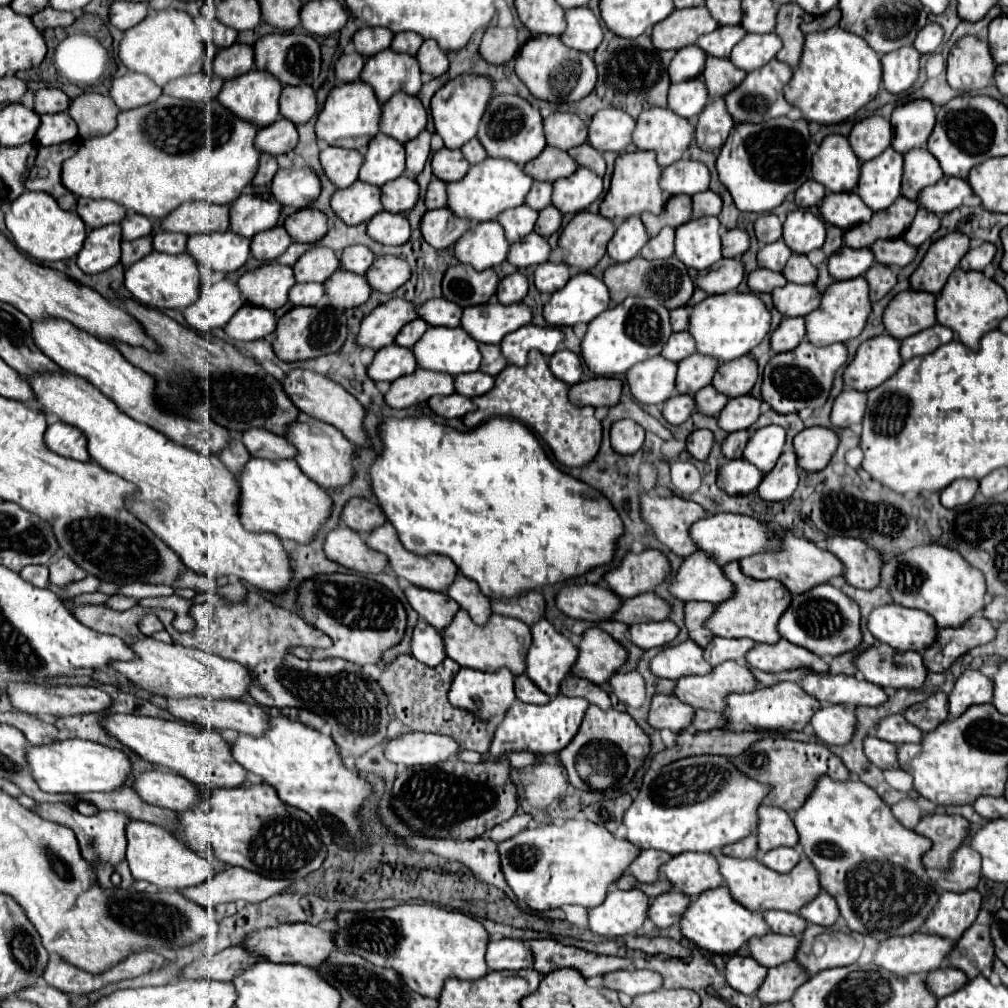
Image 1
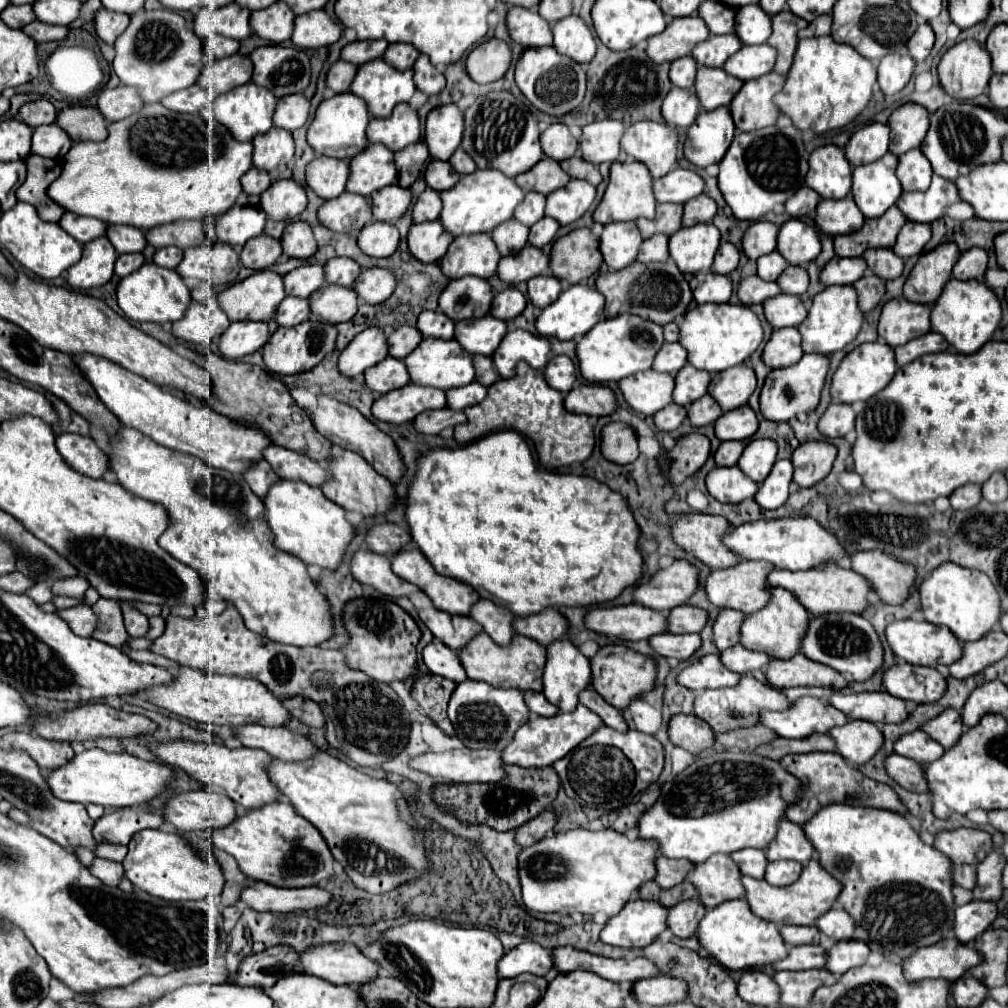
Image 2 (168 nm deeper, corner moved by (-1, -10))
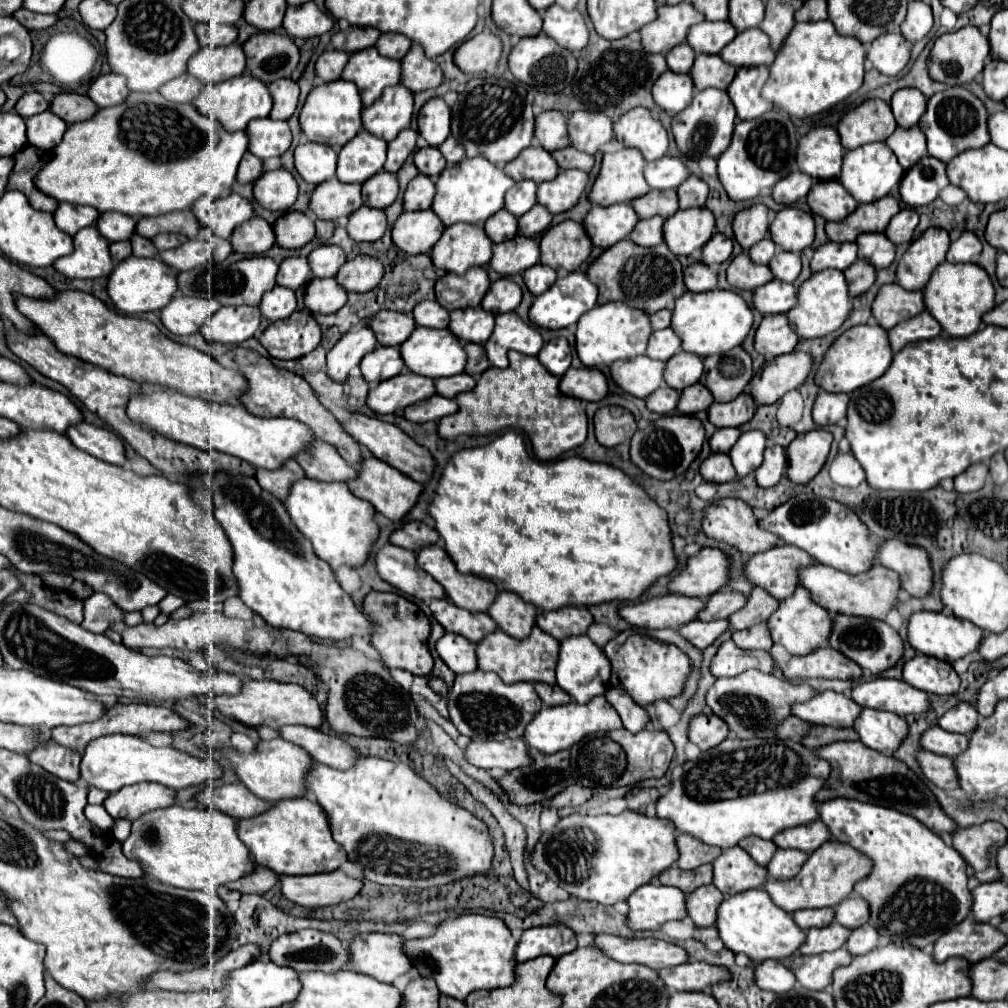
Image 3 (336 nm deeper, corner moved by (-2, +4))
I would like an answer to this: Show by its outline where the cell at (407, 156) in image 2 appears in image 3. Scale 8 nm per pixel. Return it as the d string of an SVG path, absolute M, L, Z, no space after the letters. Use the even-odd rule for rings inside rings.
M411 128L401 130L399 136L389 142L385 170L387 170L387 172L399 172L399 168L401 168L401 166L405 164L405 160L415 152L415 148L417 148L417 132L411 130Z

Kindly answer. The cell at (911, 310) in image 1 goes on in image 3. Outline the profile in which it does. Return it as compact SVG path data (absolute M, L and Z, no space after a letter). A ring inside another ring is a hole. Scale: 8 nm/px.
M899 284L881 286L875 302L873 316L885 330L891 330L895 324L905 322L925 310L923 292L909 292Z

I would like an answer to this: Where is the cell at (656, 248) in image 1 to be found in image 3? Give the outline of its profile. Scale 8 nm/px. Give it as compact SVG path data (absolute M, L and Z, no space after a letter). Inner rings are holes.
M653 216L647 220L639 220L637 228L631 232L631 240L639 246L651 248L657 244L663 244L663 218L661 216Z

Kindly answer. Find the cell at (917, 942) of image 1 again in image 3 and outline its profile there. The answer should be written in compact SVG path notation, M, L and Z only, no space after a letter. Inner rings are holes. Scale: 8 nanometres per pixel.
M965 918L935 942L933 960L945 962L951 956L961 956L975 964L977 960L993 956L1005 942L1007 938L995 926Z

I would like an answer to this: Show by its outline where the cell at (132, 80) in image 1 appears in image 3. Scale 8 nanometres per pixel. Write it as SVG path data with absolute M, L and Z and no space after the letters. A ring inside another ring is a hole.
M103 74L99 76L91 88L89 88L89 98L99 106L99 108L107 108L107 106L117 106L121 102L125 102L125 98L129 96L129 88L125 84L125 76L121 74Z

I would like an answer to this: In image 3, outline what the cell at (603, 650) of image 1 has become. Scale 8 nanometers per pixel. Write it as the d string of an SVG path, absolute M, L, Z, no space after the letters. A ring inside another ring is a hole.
M631 628L609 640L603 652L611 662L611 676L617 680L617 686L623 688L641 706L677 696L683 690L683 682L691 670L689 658L677 646L637 634Z

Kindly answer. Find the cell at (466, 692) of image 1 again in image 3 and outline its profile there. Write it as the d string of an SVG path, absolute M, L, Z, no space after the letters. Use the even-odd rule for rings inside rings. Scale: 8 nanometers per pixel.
M475 670L469 674L457 674L449 692L449 720L455 728L469 738L503 740L521 738L525 726L541 710L541 698L535 694L531 682L505 684L495 672Z

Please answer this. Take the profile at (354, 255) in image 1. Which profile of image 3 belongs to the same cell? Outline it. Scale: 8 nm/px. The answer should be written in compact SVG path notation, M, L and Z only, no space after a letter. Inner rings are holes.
M325 244L325 246L315 248L307 258L309 258L311 274L315 278L333 278L339 272L339 268L345 264L347 254L339 246Z

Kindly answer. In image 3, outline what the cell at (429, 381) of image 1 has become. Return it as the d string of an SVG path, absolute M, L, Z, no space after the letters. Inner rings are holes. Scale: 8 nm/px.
M403 372L399 376L379 382L373 390L369 390L367 406L377 414L389 414L435 394L437 390L431 378L413 372Z

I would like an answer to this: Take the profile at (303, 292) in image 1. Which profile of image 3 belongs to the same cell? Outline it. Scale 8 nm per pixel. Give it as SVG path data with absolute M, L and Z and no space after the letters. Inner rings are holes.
M275 286L273 290L265 292L259 310L261 310L263 318L275 322L275 320L289 318L293 314L295 306L297 306L295 292L289 288L283 288L283 286Z

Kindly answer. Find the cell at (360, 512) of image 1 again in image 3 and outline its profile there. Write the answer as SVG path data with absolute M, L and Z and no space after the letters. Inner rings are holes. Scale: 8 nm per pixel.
M415 520L393 530L389 536L391 544L413 550L413 552L417 552L421 546L433 544L437 540L439 540L439 534L431 526L427 526L425 522L415 522Z

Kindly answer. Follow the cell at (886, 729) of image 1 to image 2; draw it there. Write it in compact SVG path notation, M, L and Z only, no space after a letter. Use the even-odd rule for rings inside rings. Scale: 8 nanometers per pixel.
M916 730L912 734L902 736L896 742L894 748L896 748L896 754L912 758L912 760L916 760L920 764L930 764L930 762L934 762L936 758L940 758L946 752L936 740L932 740L922 730Z

